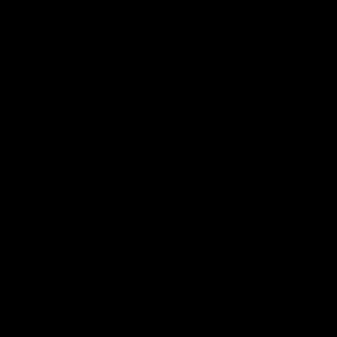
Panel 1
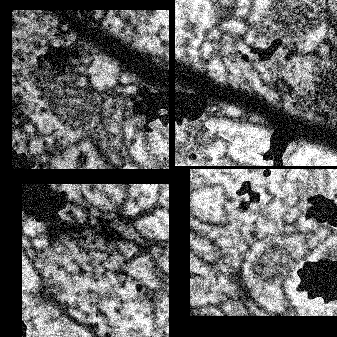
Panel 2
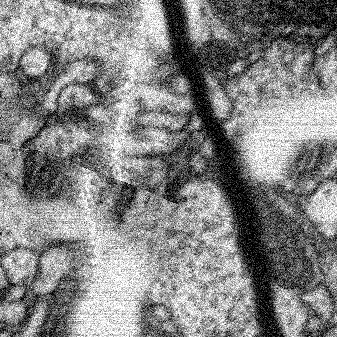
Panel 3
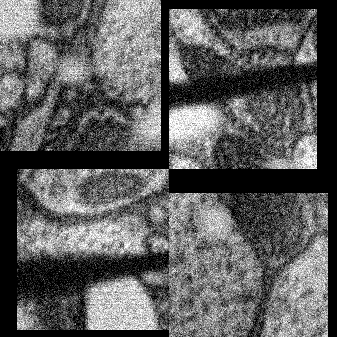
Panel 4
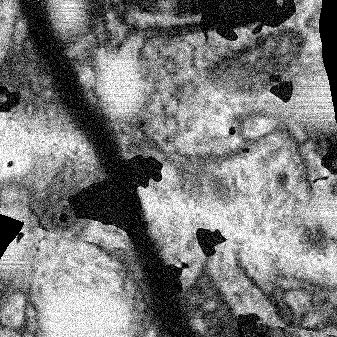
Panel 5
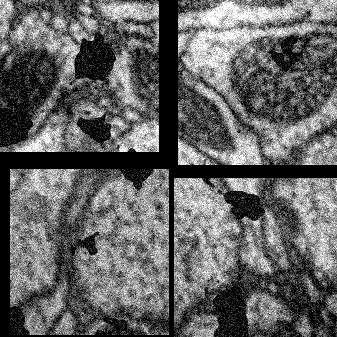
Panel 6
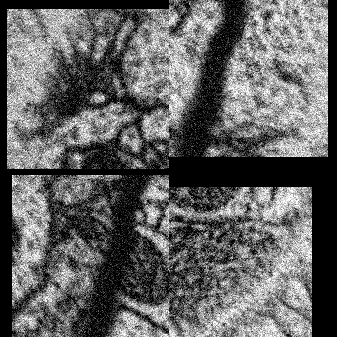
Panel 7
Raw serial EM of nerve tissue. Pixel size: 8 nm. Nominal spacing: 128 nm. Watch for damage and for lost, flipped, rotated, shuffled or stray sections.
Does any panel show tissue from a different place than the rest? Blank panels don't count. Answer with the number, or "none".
2

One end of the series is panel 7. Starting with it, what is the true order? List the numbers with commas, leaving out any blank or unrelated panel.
7, 6, 5, 4, 3

